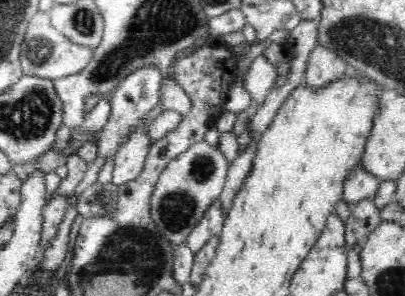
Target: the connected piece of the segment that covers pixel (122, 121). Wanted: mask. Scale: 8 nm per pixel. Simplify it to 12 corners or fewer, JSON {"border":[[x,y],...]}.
{"border":[[141,65],[108,98],[110,122],[75,195],[96,182],[124,136],[160,102],[161,67]]}

